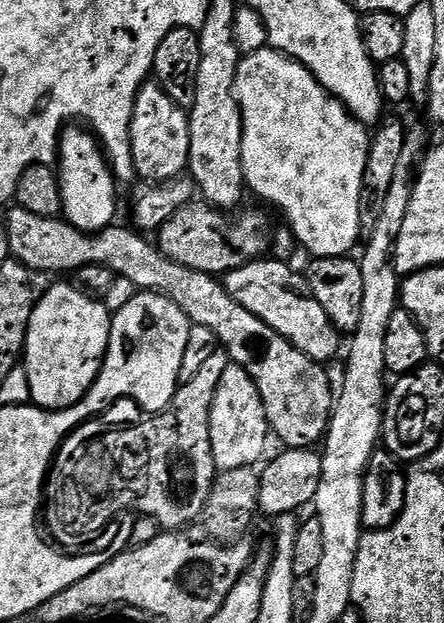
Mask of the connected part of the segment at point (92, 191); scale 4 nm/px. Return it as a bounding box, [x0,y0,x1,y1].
[57,127,117,232]

